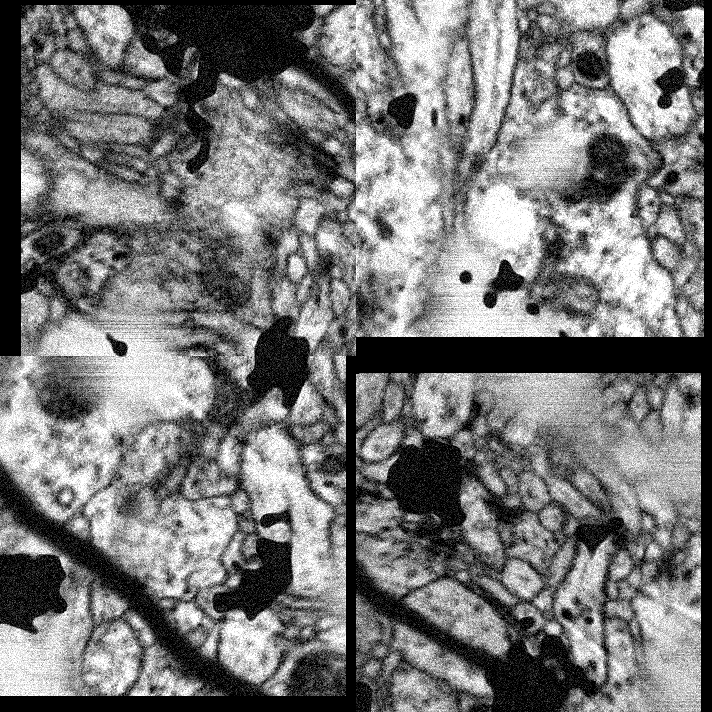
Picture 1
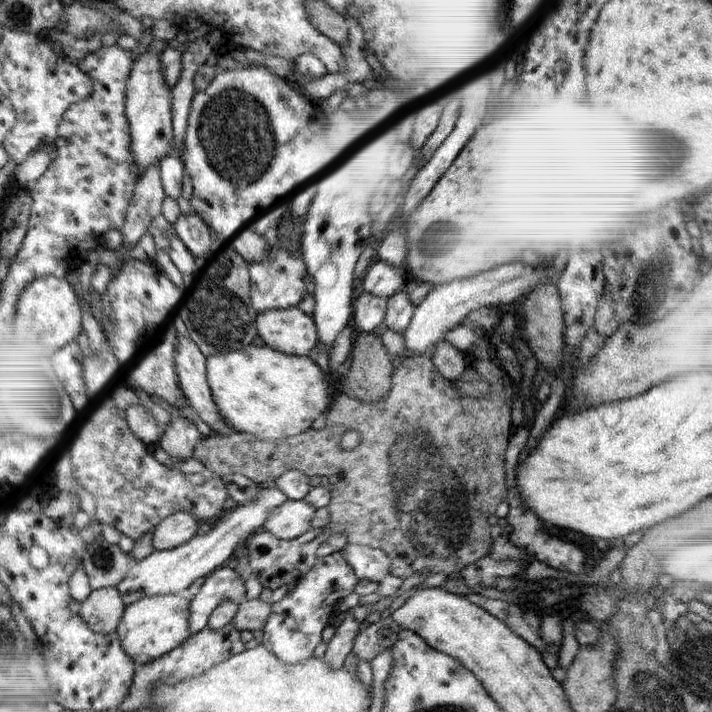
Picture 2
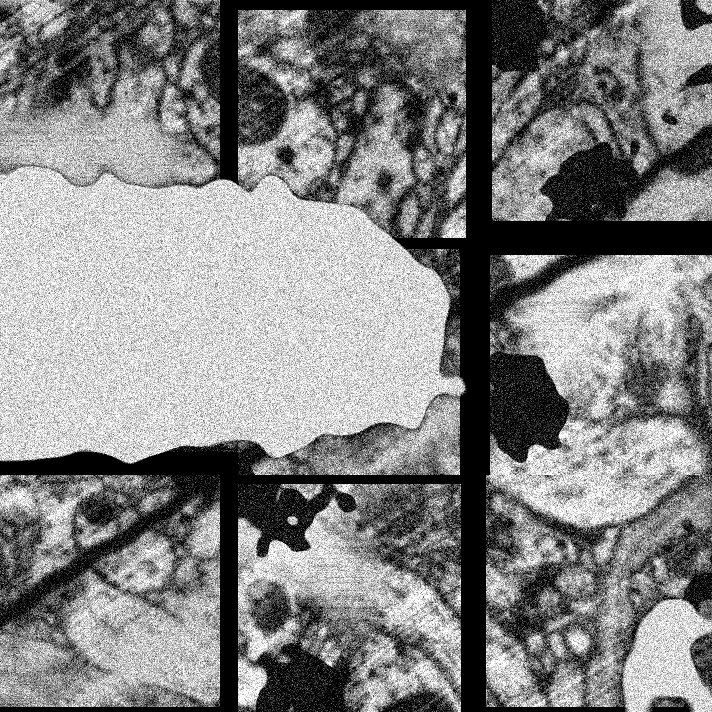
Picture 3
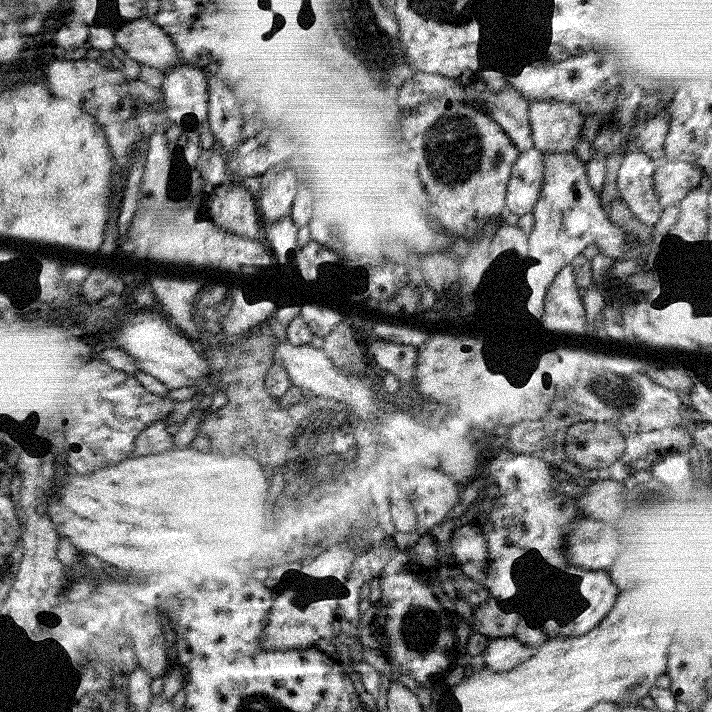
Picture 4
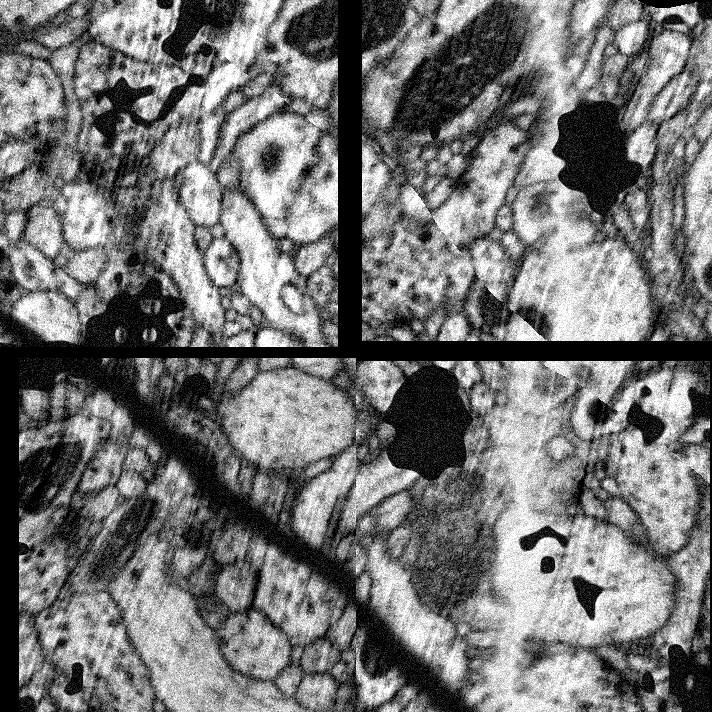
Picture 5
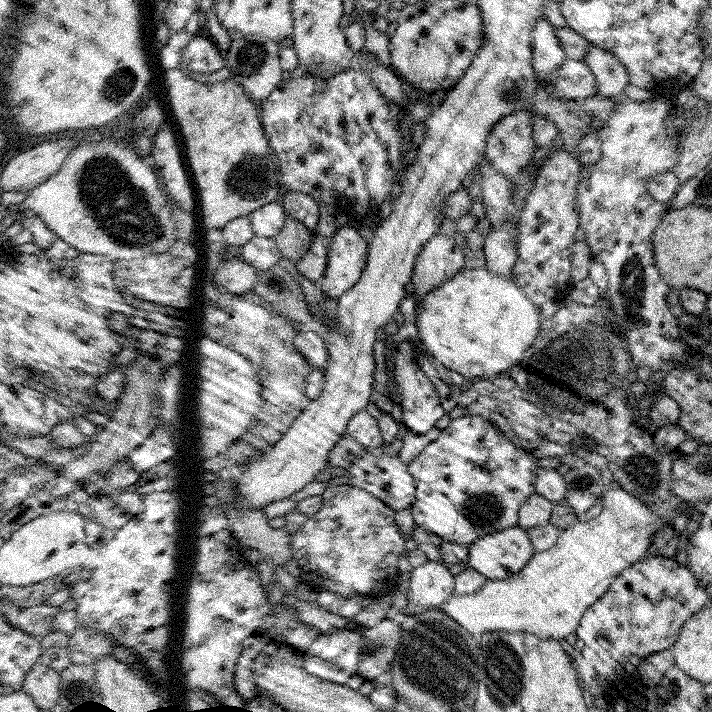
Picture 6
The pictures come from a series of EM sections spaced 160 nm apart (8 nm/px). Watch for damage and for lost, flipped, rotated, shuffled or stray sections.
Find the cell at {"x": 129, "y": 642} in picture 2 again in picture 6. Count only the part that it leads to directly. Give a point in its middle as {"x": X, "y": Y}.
{"x": 497, "y": 557}

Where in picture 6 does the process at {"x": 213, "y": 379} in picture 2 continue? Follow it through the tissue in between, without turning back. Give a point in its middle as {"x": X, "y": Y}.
{"x": 479, "y": 326}

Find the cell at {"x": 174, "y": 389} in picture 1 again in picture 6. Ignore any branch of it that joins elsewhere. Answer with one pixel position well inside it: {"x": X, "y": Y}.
{"x": 692, "y": 252}

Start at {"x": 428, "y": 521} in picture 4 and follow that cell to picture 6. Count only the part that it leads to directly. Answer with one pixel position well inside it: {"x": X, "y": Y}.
{"x": 365, "y": 428}

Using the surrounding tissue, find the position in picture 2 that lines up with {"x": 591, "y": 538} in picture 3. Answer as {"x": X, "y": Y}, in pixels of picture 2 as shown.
{"x": 606, "y": 552}

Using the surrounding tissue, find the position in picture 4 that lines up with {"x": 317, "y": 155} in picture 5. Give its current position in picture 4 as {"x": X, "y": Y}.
{"x": 425, "y": 152}

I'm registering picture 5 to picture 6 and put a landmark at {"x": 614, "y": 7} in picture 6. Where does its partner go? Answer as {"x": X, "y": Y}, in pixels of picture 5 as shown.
{"x": 161, "y": 94}

